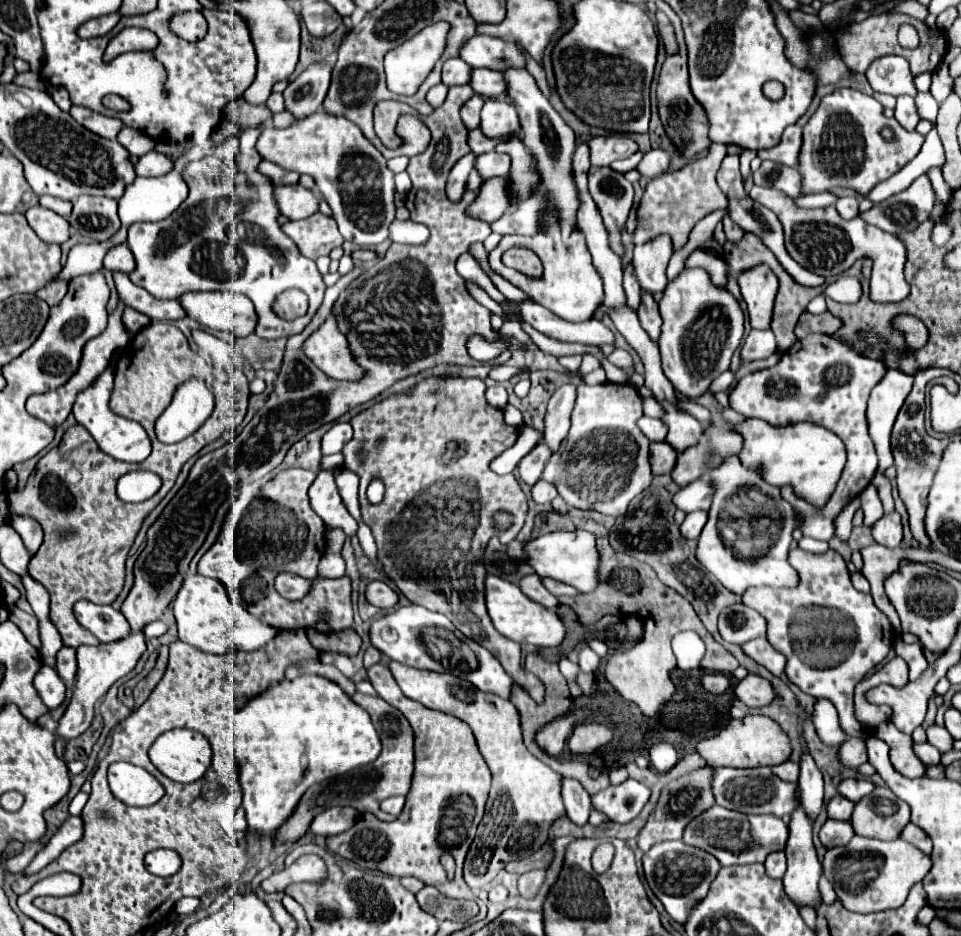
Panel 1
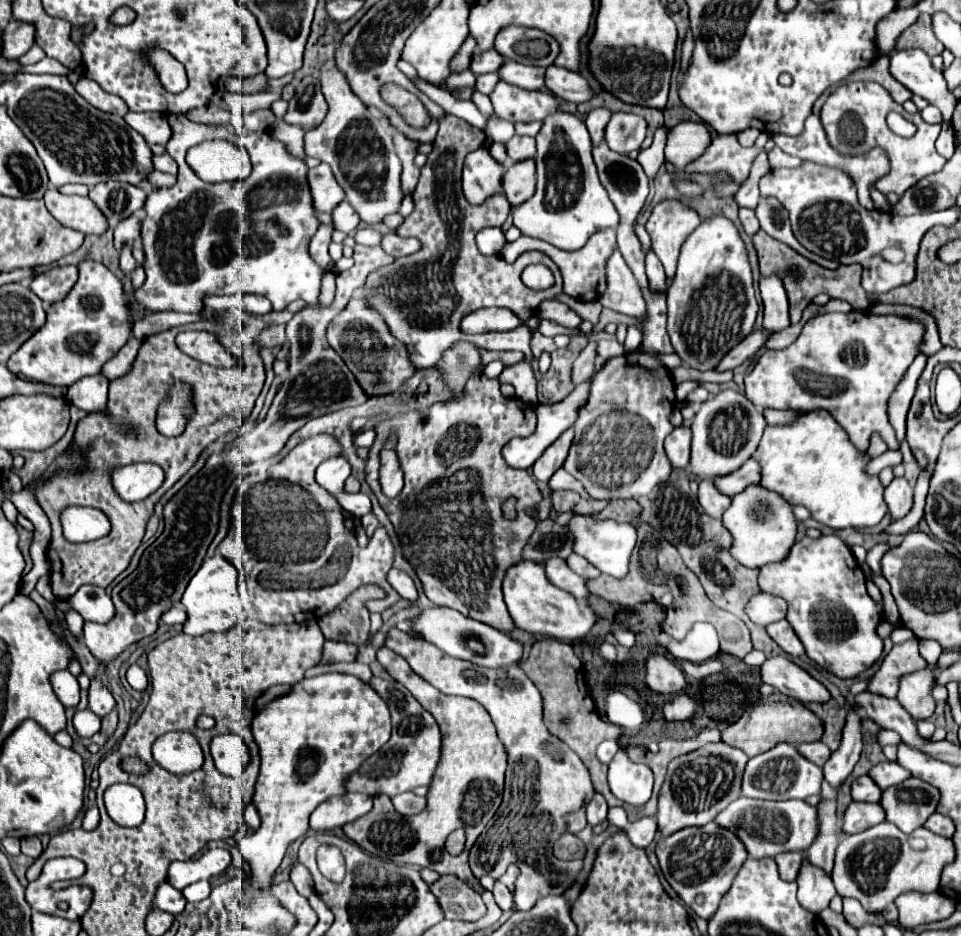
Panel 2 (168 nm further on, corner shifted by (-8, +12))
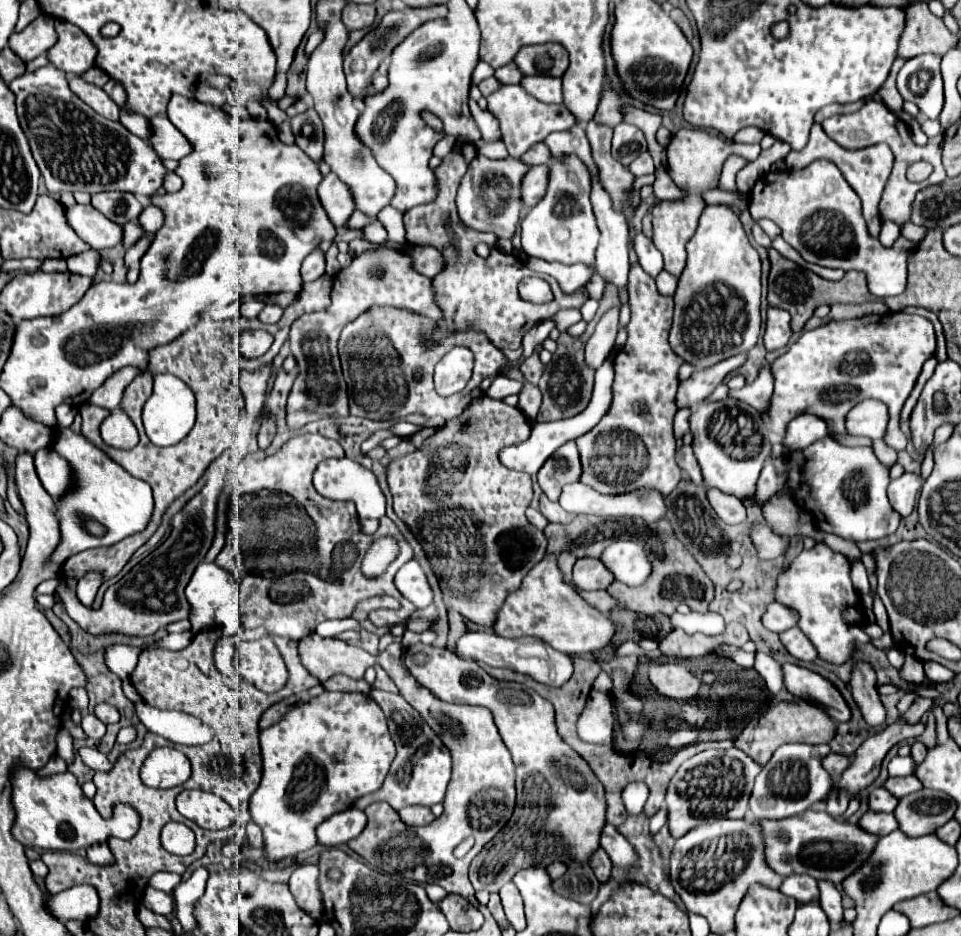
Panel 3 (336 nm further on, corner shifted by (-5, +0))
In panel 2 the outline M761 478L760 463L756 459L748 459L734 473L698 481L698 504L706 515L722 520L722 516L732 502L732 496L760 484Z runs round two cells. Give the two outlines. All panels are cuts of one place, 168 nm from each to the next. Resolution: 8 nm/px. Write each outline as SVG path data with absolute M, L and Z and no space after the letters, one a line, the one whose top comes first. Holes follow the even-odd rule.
M752 458L734 473L714 478L714 482L722 494L734 496L746 491L746 488L760 484L761 478L761 465Z
M714 478L698 481L698 504L704 513L711 518L722 520L727 508L732 502L732 496L724 495L717 489Z

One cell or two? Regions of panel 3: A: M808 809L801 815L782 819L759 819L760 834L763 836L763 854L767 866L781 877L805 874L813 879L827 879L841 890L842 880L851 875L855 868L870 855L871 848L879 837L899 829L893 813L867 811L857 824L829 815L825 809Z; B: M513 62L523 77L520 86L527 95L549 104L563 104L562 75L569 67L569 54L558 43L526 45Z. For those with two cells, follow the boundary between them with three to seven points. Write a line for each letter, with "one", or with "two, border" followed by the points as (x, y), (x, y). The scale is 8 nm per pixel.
A: two, border (858, 824), (860, 829), (869, 834), (879, 836)
B: two, border (523, 76), (549, 74), (560, 78)

